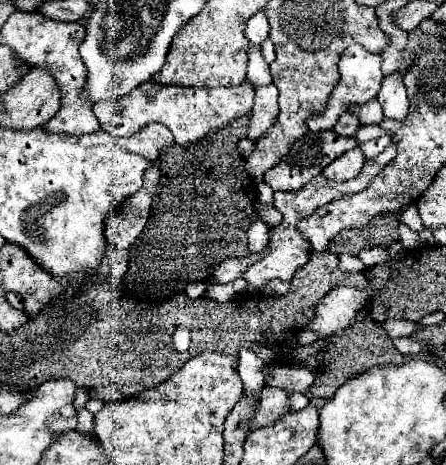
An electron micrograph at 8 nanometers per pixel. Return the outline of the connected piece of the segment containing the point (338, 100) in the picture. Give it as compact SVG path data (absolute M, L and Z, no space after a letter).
M350 46L350 48L346 48L344 54L342 54L342 58L340 58L340 62L338 62L338 68L340 68L340 82L338 82L338 86L332 92L332 98L328 102L326 112L320 114L320 116L314 116L314 118L306 120L308 128L314 130L314 132L332 130L334 122L338 122L340 114L348 108L348 104L366 104L366 102L374 100L378 96L380 86L382 86L382 78L384 76L380 72L380 56L364 50L362 46Z

